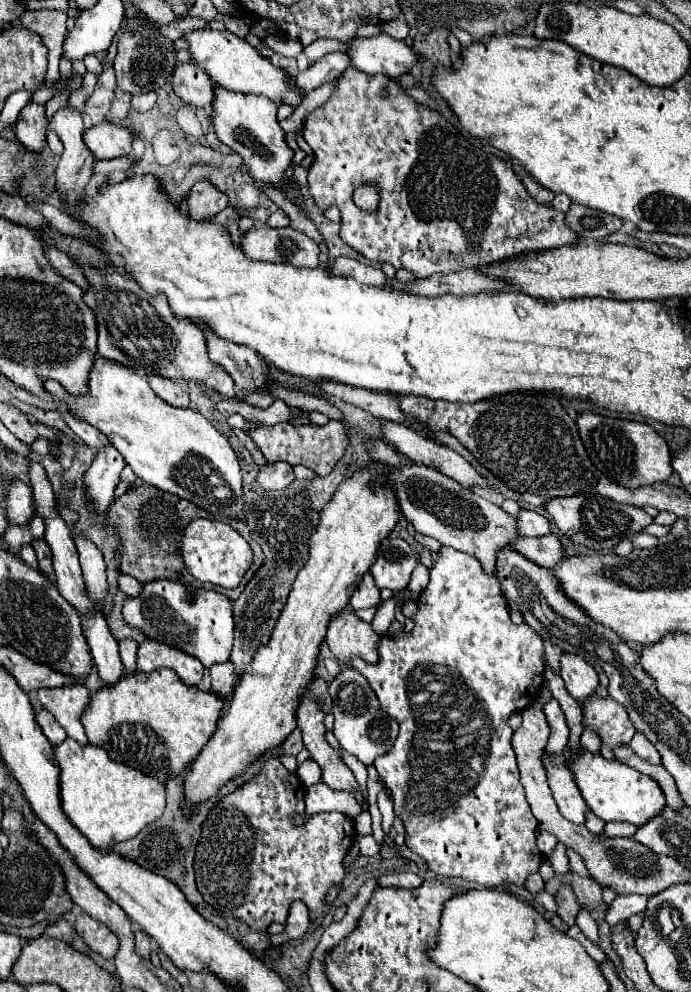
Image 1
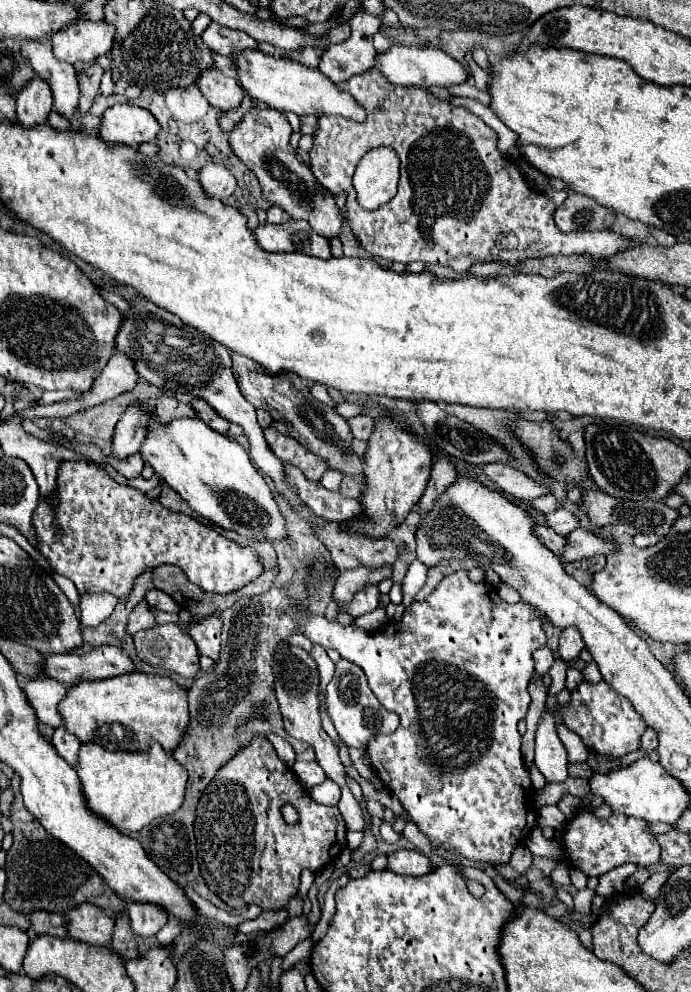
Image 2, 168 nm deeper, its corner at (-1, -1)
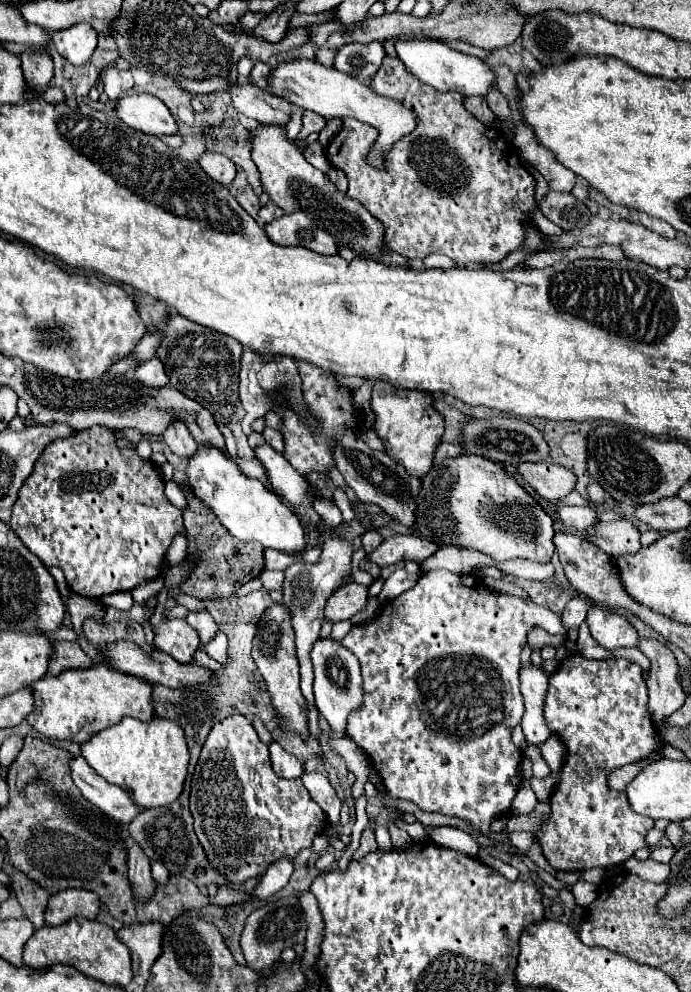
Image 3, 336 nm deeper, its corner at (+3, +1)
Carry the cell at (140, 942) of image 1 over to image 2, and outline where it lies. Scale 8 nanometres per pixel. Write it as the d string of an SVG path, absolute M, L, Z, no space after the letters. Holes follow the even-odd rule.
M130 904L128 906L130 924L136 936L150 938L154 936L168 920L168 914L156 906L150 904Z

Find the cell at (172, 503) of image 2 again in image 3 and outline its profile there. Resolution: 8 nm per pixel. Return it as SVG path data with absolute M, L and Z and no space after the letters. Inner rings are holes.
M188 494L188 508L184 510L184 526L190 538L188 554L198 552L198 566L192 570L192 576L188 582L180 586L184 594L196 596L200 600L204 598L228 598L232 596L242 584L246 584L246 578L256 578L264 568L264 548L258 542L242 542L234 538L224 526L218 522L214 512L204 506L196 496Z

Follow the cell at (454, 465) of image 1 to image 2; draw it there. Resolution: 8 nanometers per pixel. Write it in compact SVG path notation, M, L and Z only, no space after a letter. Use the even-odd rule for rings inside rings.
M484 464L480 466L482 474L488 476L494 484L498 484L498 488L518 500L534 500L538 496L548 494L546 488L538 486L534 480L526 478L522 472L504 466L504 464Z

